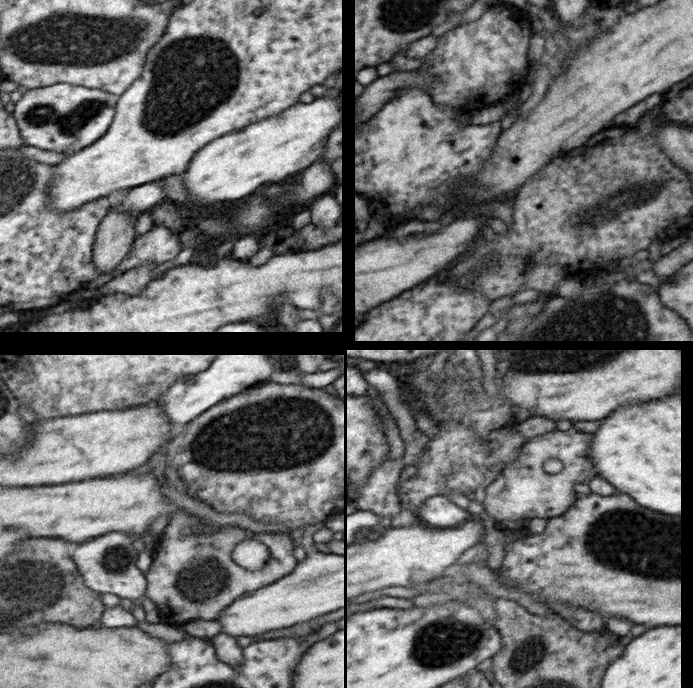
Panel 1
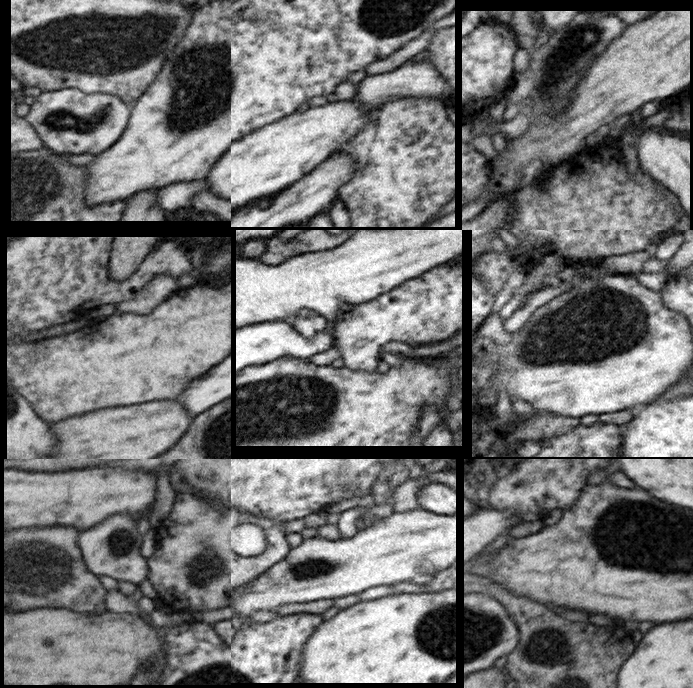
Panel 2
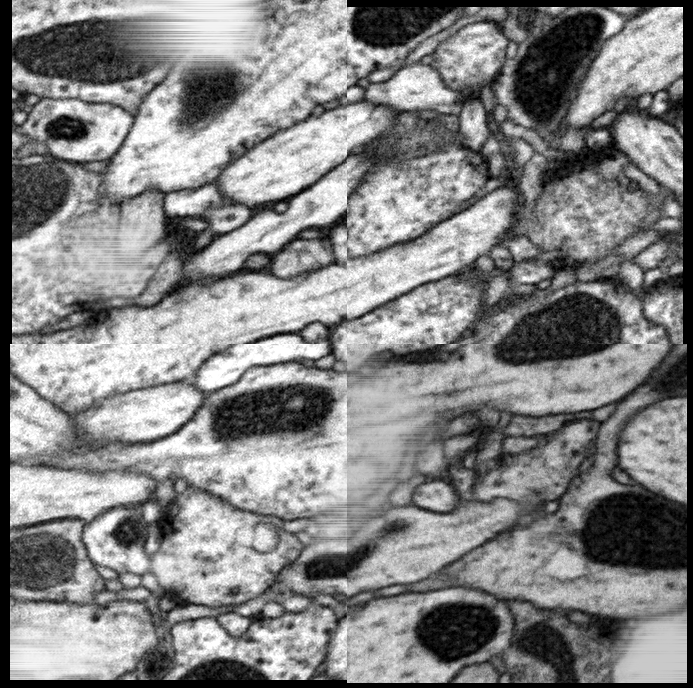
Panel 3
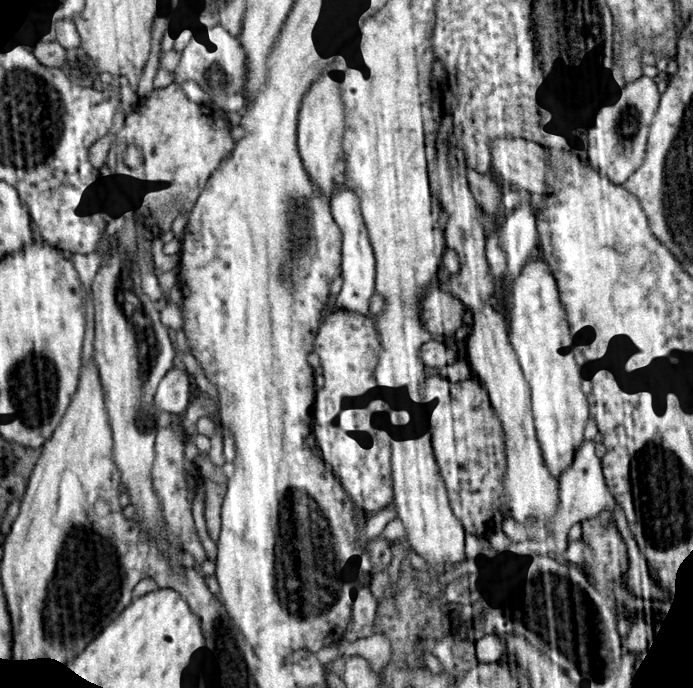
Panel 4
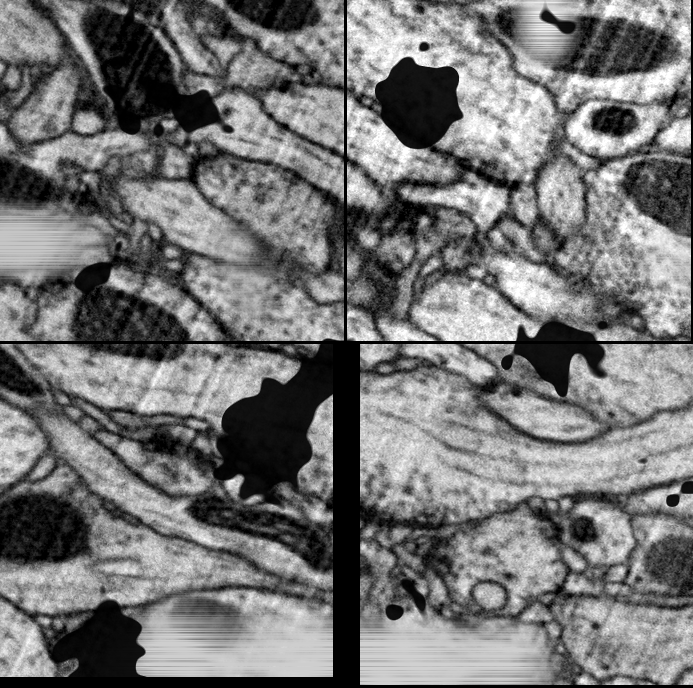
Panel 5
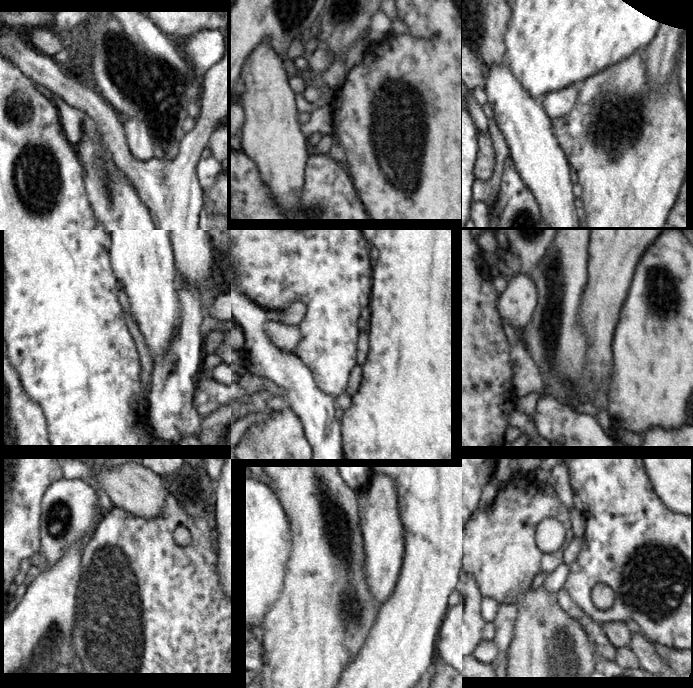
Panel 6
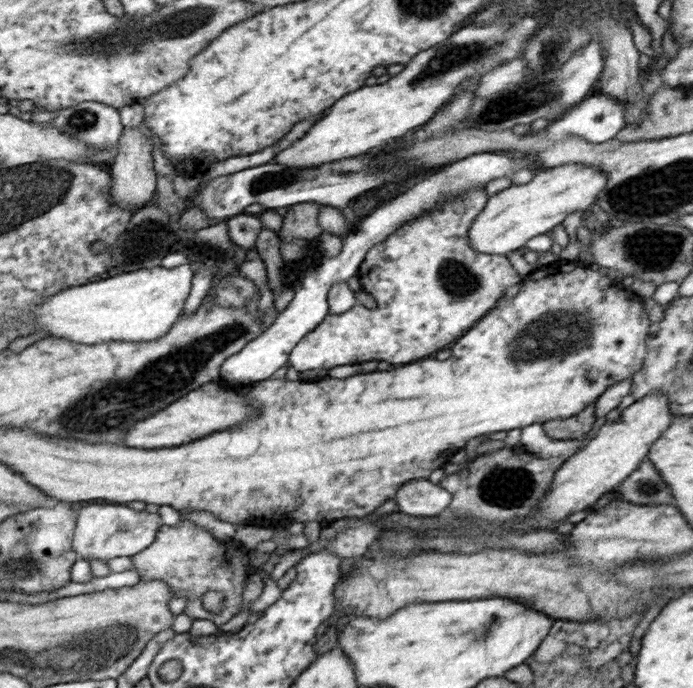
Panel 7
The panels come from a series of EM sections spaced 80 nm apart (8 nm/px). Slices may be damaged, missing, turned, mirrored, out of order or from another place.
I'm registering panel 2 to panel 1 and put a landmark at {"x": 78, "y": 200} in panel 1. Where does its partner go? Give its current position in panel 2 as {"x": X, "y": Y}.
{"x": 94, "y": 203}

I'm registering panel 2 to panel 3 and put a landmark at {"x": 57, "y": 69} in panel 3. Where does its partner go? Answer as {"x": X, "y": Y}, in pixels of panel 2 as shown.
{"x": 57, "y": 61}

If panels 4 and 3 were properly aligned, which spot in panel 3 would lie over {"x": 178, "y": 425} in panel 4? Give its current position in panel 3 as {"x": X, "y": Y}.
{"x": 460, "y": 481}

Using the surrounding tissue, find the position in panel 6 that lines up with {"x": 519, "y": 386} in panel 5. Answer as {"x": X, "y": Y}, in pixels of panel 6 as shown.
{"x": 357, "y": 519}

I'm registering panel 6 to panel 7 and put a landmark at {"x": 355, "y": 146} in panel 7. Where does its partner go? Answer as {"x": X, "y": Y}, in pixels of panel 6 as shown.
{"x": 163, "y": 263}

